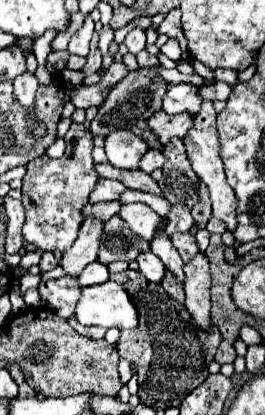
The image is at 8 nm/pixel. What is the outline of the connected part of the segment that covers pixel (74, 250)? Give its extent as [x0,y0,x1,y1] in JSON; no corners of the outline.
[62,218,102,276]

